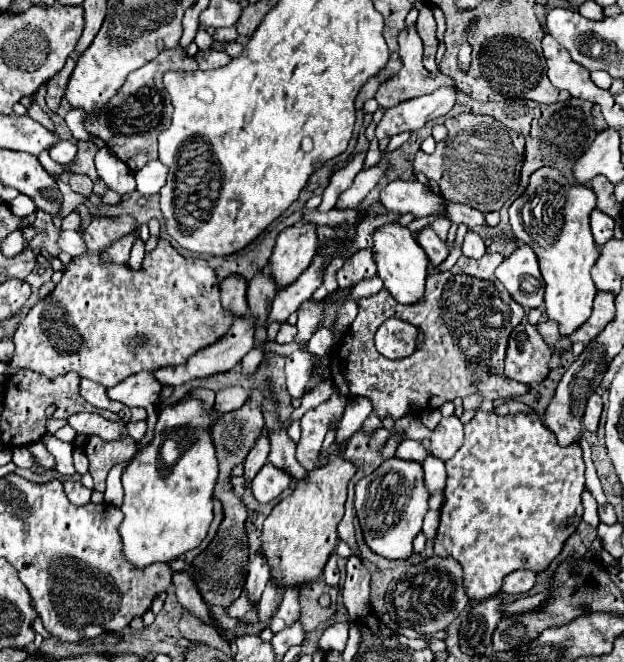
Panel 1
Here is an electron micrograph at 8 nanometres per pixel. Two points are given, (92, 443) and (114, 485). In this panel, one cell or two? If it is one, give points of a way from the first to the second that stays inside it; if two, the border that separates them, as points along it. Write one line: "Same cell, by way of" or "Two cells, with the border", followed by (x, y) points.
Two cells, with the border (103, 492), (107, 487), (107, 476), (110, 469), (132, 458)

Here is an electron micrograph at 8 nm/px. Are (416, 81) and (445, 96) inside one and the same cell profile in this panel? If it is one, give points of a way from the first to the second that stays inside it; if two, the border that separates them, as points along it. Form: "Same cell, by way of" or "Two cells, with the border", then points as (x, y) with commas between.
Two cells, with the border (385, 110), (398, 105), (398, 103), (402, 103), (402, 101), (409, 101), (429, 95), (436, 91), (436, 89), (440, 89), (440, 87), (455, 86)

